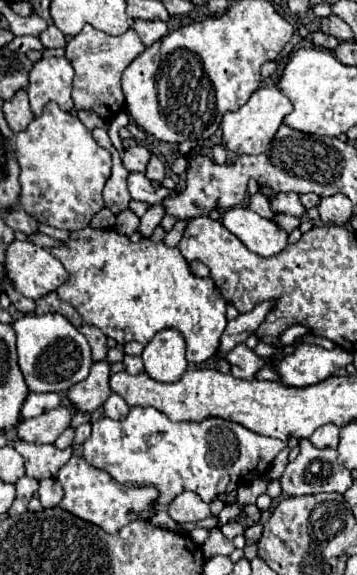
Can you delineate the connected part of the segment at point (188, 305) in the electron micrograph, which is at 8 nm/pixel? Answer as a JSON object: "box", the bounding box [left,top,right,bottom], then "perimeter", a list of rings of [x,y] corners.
{"box":[51,226,227,364],"perimeter":[[[87,226],[71,232],[69,242],[51,248],[51,254],[61,260],[69,272],[69,282],[57,288],[59,298],[71,304],[81,314],[83,322],[97,326],[105,336],[117,340],[119,344],[127,344],[131,340],[147,344],[161,328],[175,328],[185,336],[188,362],[201,364],[215,355],[221,334],[227,326],[225,298],[211,278],[197,278],[189,272],[189,264],[177,248],[169,248],[163,242],[155,244],[147,238],[133,244],[127,236],[121,236],[115,230],[91,230]]]}

